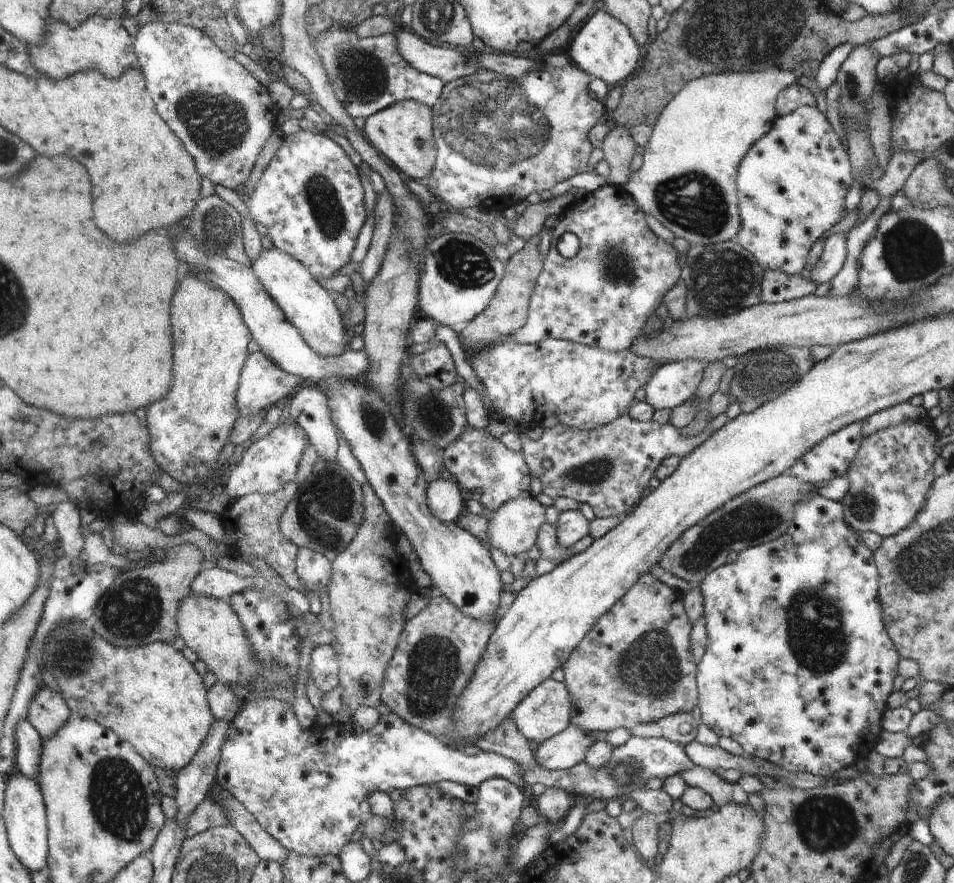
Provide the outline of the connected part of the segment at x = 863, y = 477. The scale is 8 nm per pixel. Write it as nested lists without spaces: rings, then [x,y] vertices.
[[[928,416],[862,438],[846,474],[849,491],[841,500],[848,526],[857,533],[876,533],[882,538],[910,526],[912,519],[924,506],[926,493],[935,479],[938,438]]]

